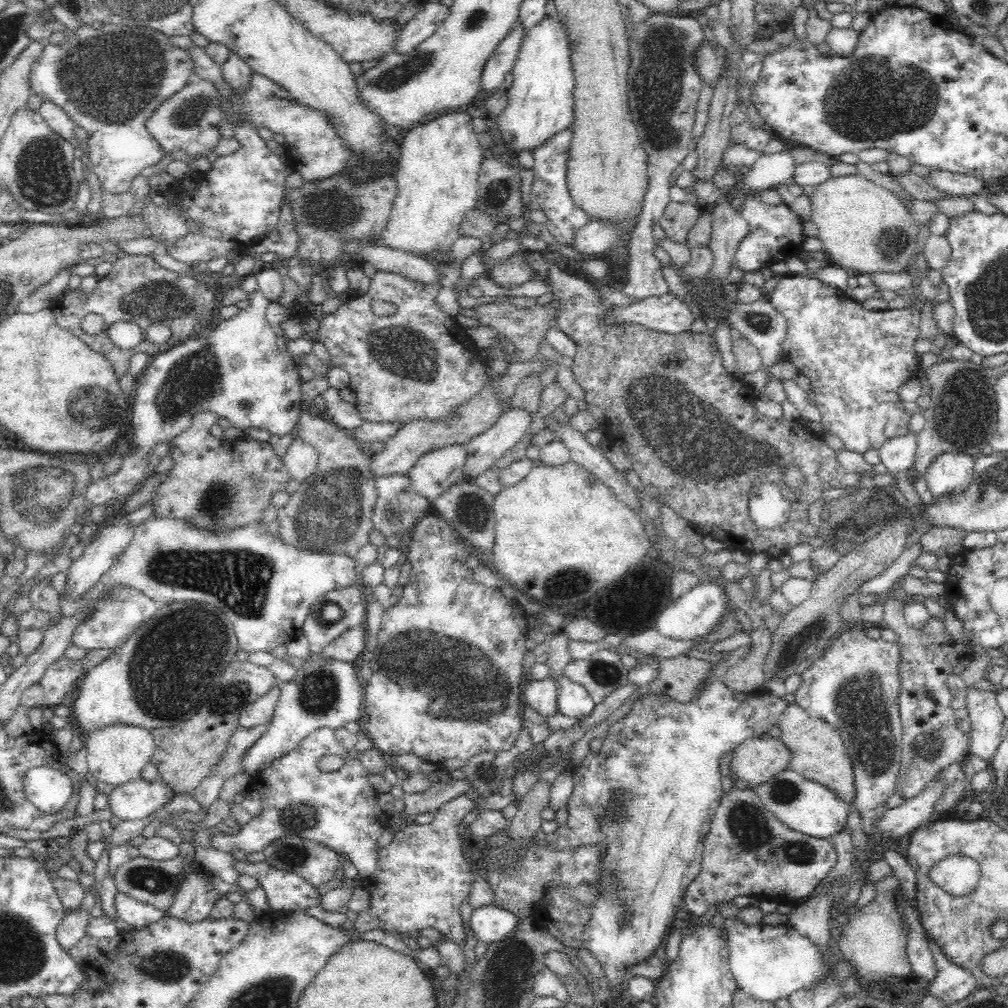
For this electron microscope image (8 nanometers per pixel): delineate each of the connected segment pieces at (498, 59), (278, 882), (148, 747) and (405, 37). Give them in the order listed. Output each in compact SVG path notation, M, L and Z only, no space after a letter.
M519 20L516 21L510 32L507 32L507 35L494 49L484 65L484 70L482 70L480 88L484 92L492 94L492 92L503 87L504 76L511 72L514 66L526 31L524 25Z
M236 860L236 872L254 876L265 890L272 911L306 911L321 906L318 887L289 870L280 870L266 861Z
M127 724L108 725L93 730L84 737L87 750L88 771L97 781L114 786L138 780L155 752L152 733L144 727Z
M424 1L423 7L401 27L399 37L395 40L393 52L406 54L424 42L448 16L449 8L438 3Z

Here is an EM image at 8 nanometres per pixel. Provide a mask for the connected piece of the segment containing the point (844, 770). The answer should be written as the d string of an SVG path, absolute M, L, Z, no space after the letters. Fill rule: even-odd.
M796 703L789 704L777 724L781 730L779 739L790 749L789 768L808 780L827 786L838 798L852 804L856 798L853 763L837 729L820 718L810 718Z

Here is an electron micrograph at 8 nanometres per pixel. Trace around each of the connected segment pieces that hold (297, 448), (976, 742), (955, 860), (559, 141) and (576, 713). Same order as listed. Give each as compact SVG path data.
M295 438L283 458L292 479L302 482L317 469L318 451L302 439Z
M969 688L966 707L971 722L967 755L988 761L995 756L1004 734L1005 716L998 705L997 692Z
M948 854L929 870L932 881L948 894L964 896L970 894L981 875L979 862L963 854Z
M566 127L533 151L534 182L532 182L529 209L544 212L548 220L543 228L549 230L556 242L572 247L576 231L592 221L592 217L588 217L584 211L576 207L576 204L572 203L572 199L570 199L570 193L568 193L566 166L570 142L572 142L571 127Z
M564 675L555 682L557 685L557 698L554 702L558 706L558 712L577 719L590 716L594 712L596 704L584 686L572 682Z

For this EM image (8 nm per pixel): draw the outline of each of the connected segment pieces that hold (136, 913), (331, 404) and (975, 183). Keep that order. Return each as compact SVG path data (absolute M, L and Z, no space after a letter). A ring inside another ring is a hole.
M117 892L116 913L130 927L141 929L165 916L165 912L154 908L150 904L135 900L123 892Z
M330 385L321 395L325 400L325 413L330 416L333 424L346 430L347 433L350 434L350 431L354 431L365 422L353 403L342 400L339 389Z
M931 171L925 180L947 195L976 195L985 188L985 182L976 176L960 175L949 171Z

